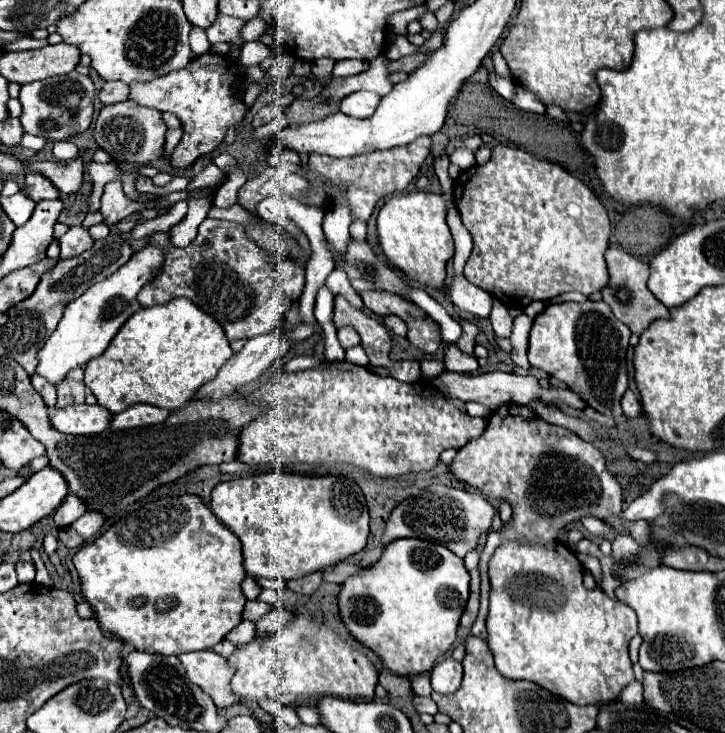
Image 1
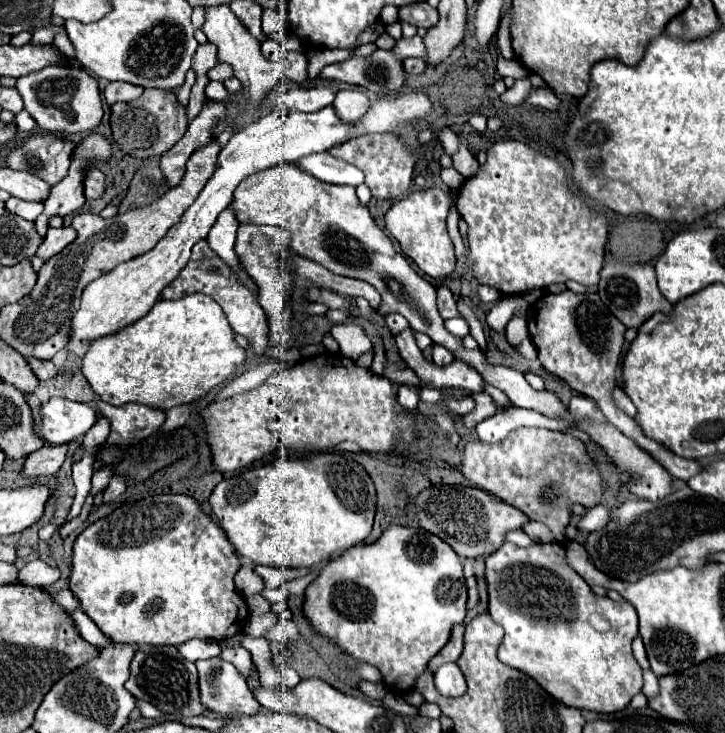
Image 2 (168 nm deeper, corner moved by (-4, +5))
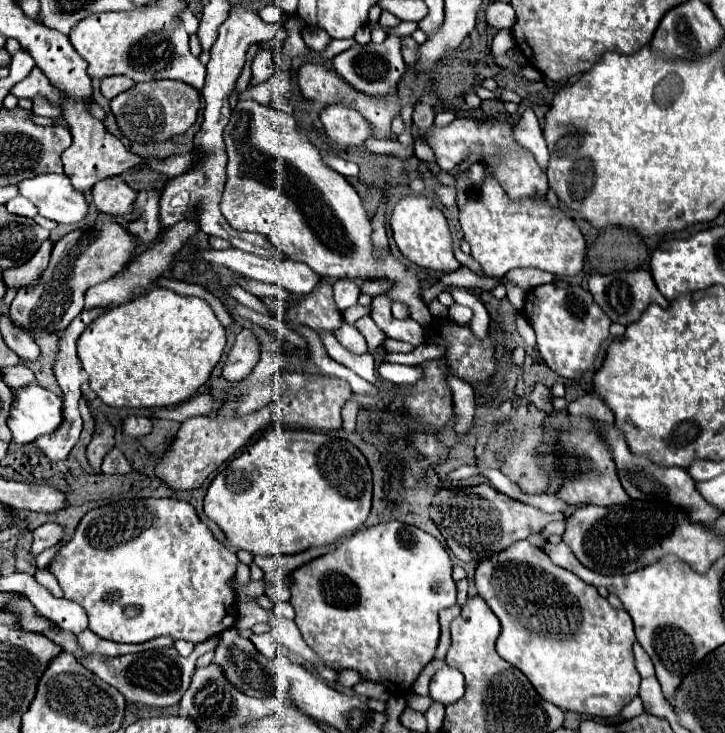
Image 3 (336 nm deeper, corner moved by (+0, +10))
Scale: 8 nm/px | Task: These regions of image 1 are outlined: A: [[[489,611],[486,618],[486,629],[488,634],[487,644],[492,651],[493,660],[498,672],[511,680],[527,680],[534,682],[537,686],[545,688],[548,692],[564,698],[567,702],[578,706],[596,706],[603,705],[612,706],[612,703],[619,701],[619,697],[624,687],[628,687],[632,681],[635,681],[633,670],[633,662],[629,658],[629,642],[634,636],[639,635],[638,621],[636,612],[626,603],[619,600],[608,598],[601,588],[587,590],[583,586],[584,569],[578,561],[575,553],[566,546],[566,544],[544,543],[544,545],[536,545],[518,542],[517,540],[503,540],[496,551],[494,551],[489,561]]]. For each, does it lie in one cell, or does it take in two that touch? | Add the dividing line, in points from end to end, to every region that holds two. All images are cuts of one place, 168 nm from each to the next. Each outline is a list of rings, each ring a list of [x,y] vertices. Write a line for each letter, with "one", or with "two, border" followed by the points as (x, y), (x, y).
A: one

